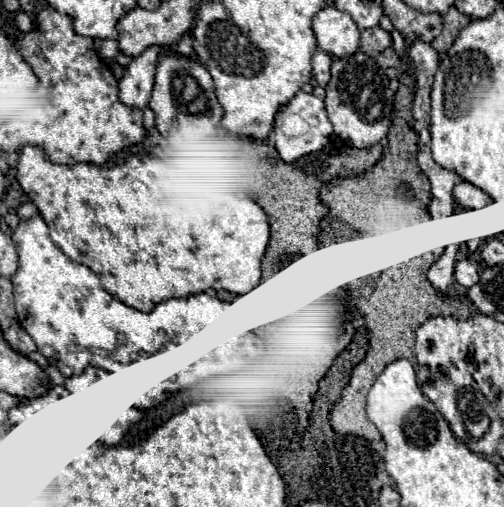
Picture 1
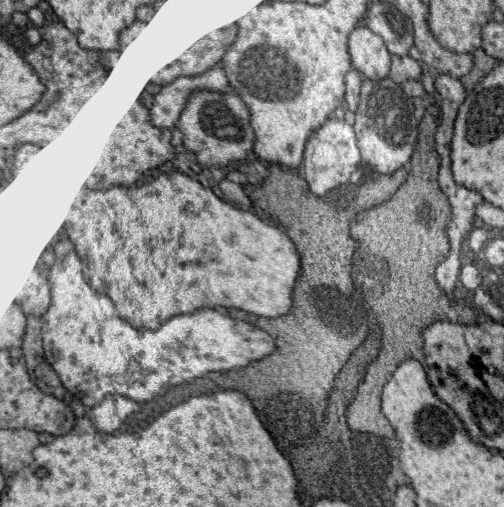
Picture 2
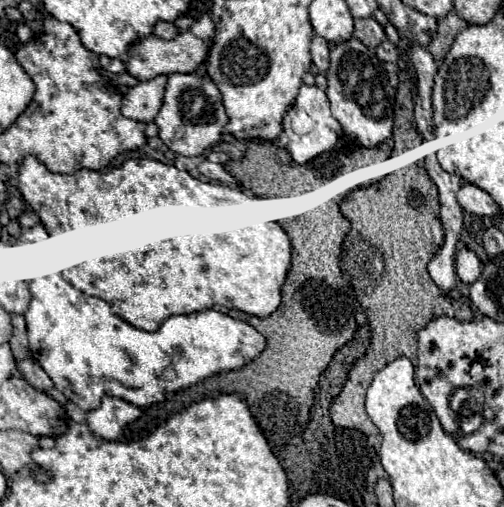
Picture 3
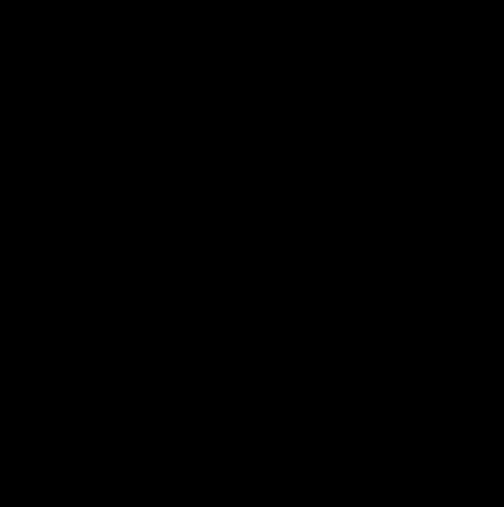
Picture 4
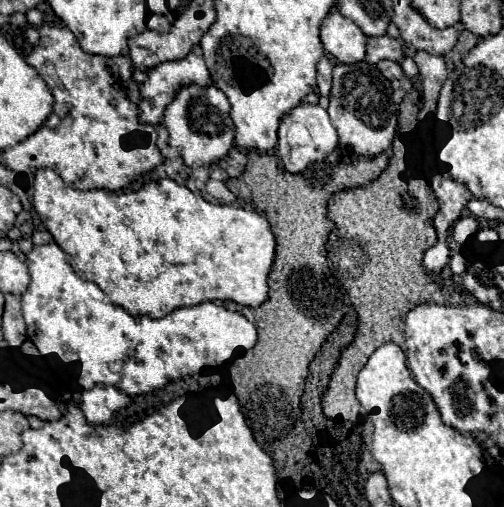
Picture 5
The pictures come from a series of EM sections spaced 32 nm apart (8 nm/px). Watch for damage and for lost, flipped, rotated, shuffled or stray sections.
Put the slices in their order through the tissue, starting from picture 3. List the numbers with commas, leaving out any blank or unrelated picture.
3, 1, 2, 5

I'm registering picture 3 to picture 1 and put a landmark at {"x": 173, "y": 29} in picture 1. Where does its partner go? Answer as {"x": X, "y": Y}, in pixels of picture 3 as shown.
{"x": 189, "y": 57}

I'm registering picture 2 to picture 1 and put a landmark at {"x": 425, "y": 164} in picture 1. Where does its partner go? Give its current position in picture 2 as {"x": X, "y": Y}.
{"x": 446, "y": 184}

